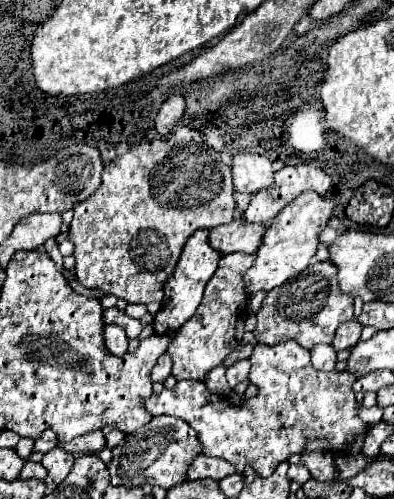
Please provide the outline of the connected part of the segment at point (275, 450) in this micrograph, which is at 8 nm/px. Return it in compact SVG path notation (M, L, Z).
M295 341L283 345L255 345L251 361L249 379L257 385L257 395L251 399L241 399L233 403L229 397L217 397L211 393L203 381L177 381L173 389L163 389L159 395L151 395L145 403L145 409L151 415L173 415L187 421L203 443L203 455L221 457L237 467L237 473L249 465L259 477L269 477L275 467L289 459L291 453L305 453L309 449L319 451L341 451L351 455L363 453L363 443L369 431L369 425L363 425L359 419L361 403L357 403L353 393L353 383L357 377L349 371L317 371L309 361L309 351Z

